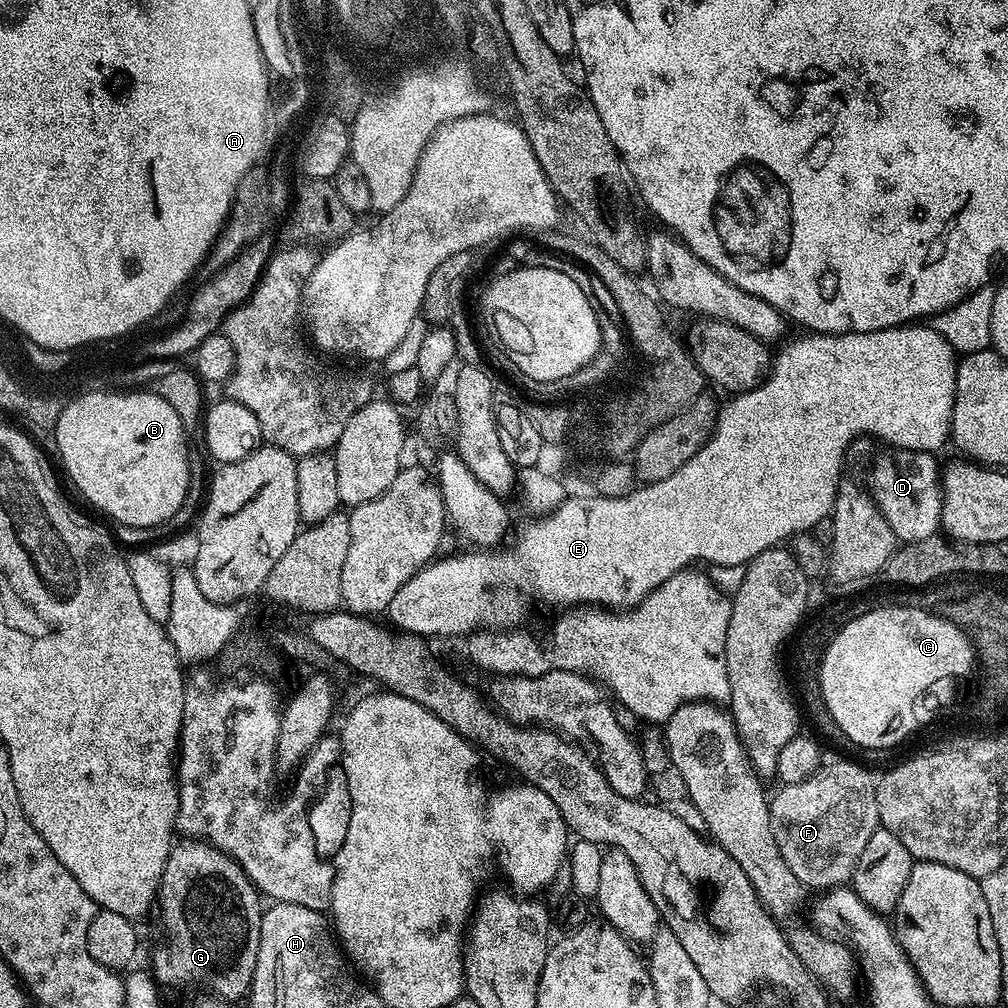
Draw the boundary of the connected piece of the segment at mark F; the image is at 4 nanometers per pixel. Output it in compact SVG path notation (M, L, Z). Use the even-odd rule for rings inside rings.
M840 760L837 764L828 764L825 763L823 766L816 769L814 774L810 774L803 780L802 782L794 782L793 784L785 784L783 786L777 787L777 792L774 791L770 796L770 803L768 805L768 809L770 810L770 830L774 830L774 842L778 842L778 850L782 850L782 859L786 862L786 866L790 866L790 870L794 874L794 878L798 878L798 882L805 889L808 888L824 888L820 890L831 890L833 888L839 888L841 886L847 885L849 881L852 879L852 875L854 874L854 870L856 869L856 863L858 862L858 858L862 858L862 849L866 847L866 842L870 842L870 834L874 834L877 828L880 827L880 819L878 818L878 798L876 797L876 780L874 776L871 776L870 773L867 772L866 769L863 768L860 764L851 764L848 760Z

